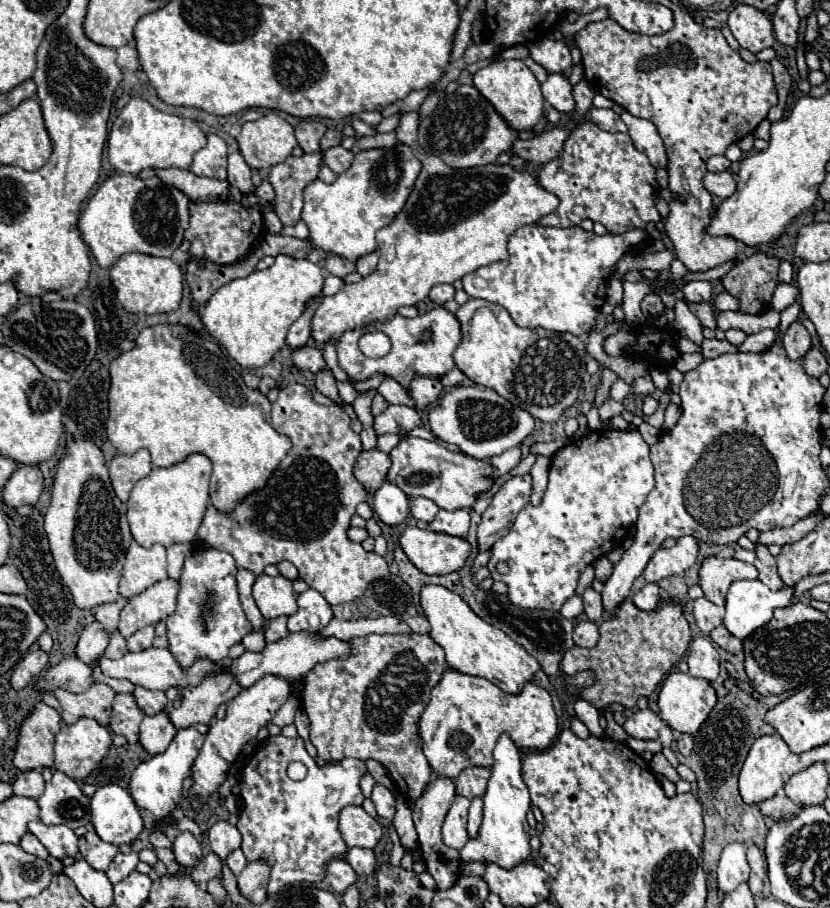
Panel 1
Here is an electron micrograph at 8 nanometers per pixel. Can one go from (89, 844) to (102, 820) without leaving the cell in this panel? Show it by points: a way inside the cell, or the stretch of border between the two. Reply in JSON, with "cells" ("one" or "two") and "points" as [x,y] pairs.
{"cells":"two","points":[[91,827],[96,832],[96,835],[99,836],[101,840],[103,840],[103,842],[115,844],[115,846],[119,847]]}

